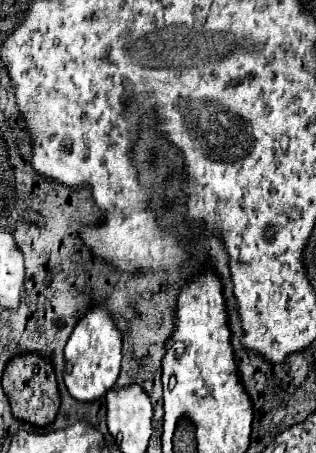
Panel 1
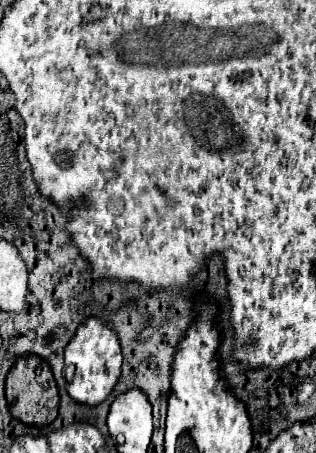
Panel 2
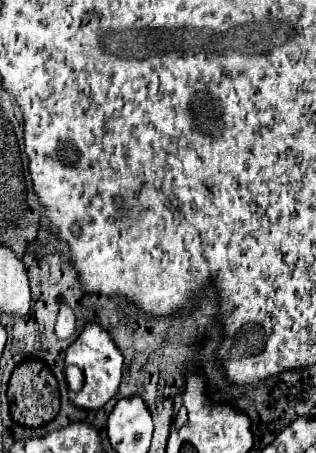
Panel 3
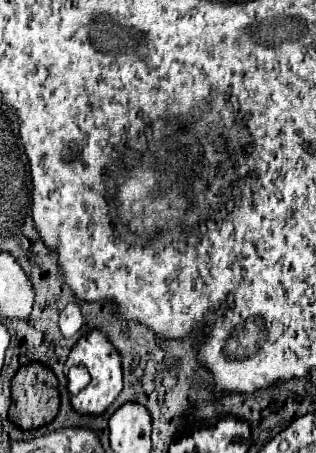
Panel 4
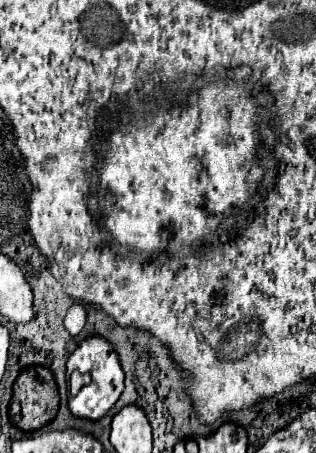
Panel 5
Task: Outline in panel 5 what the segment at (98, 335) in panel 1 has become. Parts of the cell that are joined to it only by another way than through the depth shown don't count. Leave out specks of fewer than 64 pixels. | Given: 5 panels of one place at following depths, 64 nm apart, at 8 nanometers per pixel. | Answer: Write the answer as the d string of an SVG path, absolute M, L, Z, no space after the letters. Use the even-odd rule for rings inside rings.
M92 336L86 338L84 342L78 344L78 348L72 352L72 356L68 358L68 374L78 370L82 374L90 374L90 384L86 384L70 402L68 408L76 418L88 418L88 420L100 420L106 416L106 412L116 404L116 400L120 398L122 390L124 390L124 372L120 368L118 362L118 354L112 350L112 346L100 338L100 336Z

